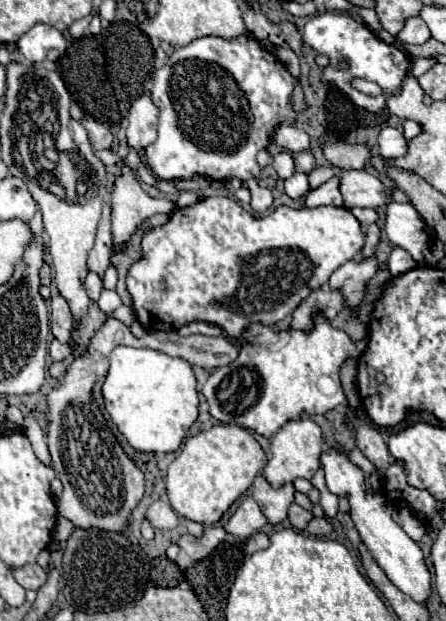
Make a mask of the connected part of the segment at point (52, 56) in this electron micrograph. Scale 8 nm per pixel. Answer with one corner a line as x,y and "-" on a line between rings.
42,22
34,24
34,28
30,28
18,40
18,50
30,62
58,60
66,48
68,48
68,38
54,26

